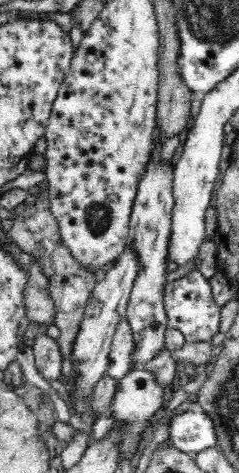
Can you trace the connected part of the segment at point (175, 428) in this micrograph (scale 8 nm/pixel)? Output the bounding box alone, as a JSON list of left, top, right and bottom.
[169,410,218,455]

